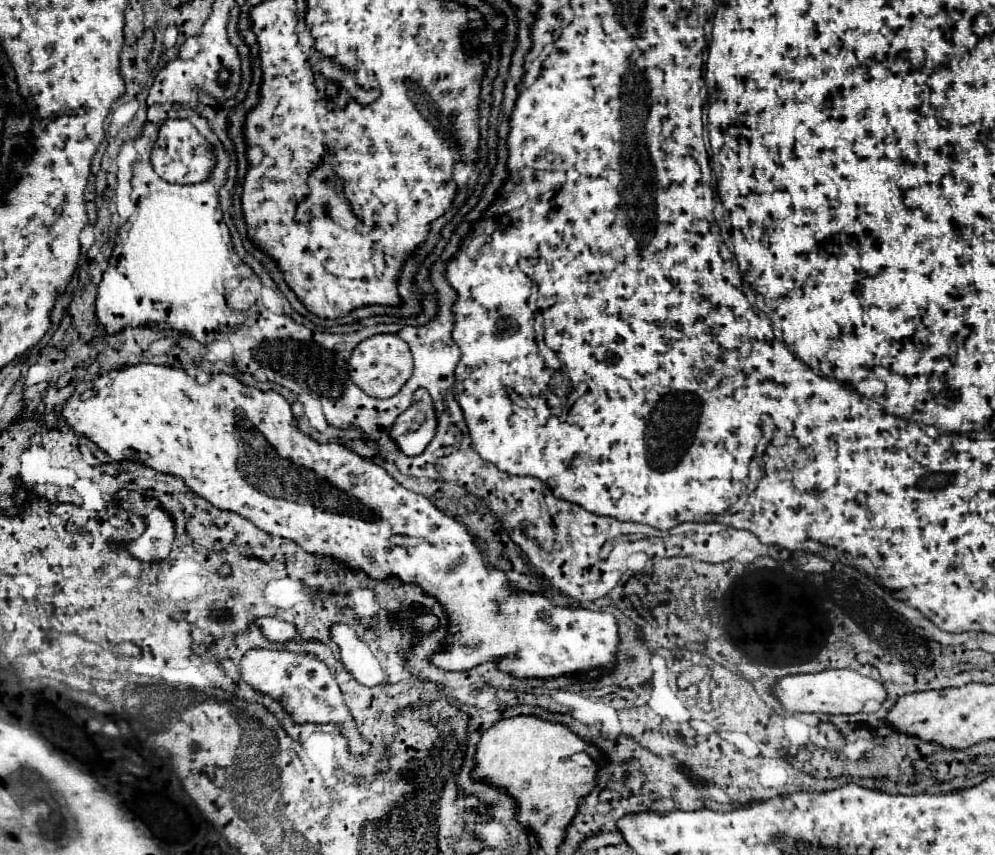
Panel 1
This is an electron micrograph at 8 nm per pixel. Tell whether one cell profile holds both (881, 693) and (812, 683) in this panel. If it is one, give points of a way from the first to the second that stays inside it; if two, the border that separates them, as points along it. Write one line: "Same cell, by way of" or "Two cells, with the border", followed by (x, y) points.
Same cell, by way of (846, 689)

